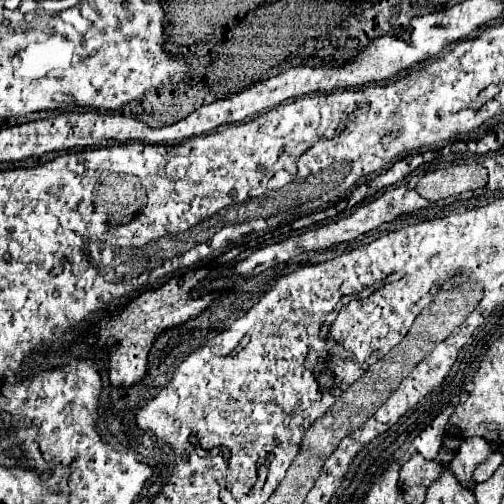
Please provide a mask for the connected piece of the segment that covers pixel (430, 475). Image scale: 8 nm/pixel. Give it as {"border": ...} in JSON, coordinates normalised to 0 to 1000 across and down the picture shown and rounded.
{"border":[[[827,899],[798,923],[792,937],[792,958],[800,966],[843,962],[851,966],[871,946],[877,925],[859,913],[841,911]]]}

